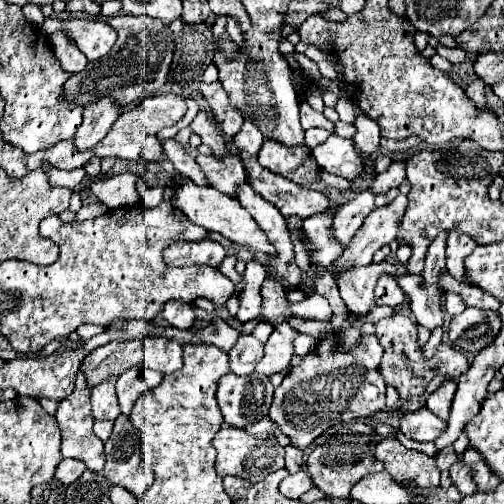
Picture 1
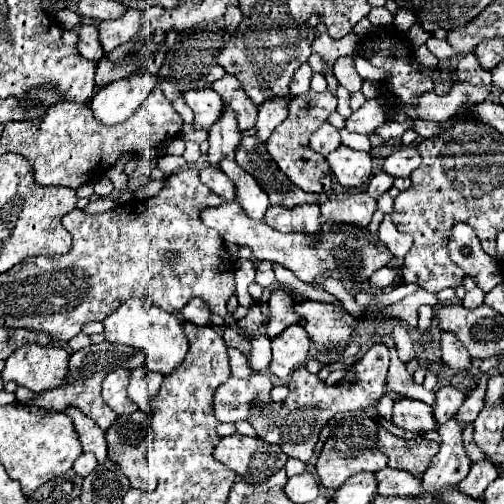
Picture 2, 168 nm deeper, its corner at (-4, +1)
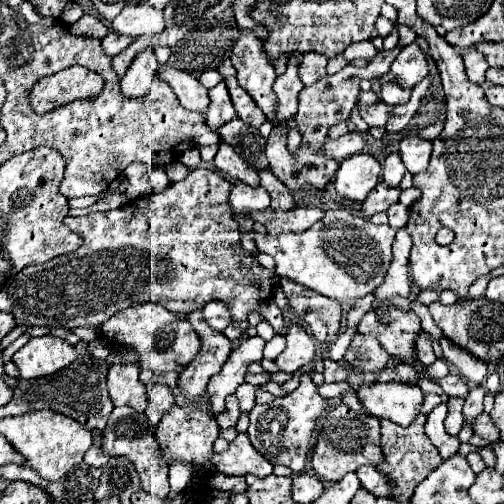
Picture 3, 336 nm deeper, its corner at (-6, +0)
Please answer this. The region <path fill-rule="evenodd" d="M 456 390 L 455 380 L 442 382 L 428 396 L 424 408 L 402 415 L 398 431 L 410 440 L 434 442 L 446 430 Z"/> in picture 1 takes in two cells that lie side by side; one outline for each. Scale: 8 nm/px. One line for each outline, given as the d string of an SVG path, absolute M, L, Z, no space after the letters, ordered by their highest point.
M455 380L442 382L442 384L428 396L425 408L431 410L440 420L447 421L450 416L450 409L456 390L457 382Z
M425 407L402 415L399 424L398 431L406 438L425 443L434 442L447 427L447 421L440 420L436 414Z

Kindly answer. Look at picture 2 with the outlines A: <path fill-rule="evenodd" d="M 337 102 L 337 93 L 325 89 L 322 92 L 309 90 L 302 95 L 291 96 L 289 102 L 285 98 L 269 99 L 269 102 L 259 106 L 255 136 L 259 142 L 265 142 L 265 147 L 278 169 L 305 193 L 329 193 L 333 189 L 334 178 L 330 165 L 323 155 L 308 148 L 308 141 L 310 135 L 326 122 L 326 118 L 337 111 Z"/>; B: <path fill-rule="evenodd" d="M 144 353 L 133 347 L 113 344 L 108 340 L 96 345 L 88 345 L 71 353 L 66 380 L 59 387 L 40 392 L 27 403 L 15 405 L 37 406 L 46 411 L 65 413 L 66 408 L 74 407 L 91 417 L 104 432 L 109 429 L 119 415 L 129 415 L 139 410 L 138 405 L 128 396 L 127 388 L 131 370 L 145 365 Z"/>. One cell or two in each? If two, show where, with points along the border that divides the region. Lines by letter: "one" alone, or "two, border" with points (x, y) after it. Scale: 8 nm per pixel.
A: two, border (289, 102), (287, 115), (273, 129), (265, 142)
B: two, border (131, 369), (118, 366), (101, 382), (101, 398), (118, 415)

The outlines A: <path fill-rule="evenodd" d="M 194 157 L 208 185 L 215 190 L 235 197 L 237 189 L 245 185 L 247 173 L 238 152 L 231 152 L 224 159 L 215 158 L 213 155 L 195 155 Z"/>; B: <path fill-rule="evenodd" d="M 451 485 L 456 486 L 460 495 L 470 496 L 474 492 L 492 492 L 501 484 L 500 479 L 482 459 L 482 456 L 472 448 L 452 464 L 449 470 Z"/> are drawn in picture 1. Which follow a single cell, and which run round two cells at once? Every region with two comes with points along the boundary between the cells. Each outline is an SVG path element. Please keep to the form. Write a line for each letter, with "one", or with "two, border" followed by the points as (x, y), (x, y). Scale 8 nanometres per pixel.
A: one
B: two, border (461, 458), (468, 467), (473, 484), (477, 490)

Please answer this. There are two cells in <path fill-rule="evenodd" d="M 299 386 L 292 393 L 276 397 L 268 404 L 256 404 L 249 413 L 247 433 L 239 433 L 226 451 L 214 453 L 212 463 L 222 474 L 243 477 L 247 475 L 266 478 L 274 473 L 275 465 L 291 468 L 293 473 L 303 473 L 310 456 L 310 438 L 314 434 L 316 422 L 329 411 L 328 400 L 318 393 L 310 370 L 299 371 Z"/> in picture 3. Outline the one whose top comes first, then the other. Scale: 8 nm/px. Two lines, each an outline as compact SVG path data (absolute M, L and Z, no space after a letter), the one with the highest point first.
M310 370L299 371L299 386L292 393L276 397L268 404L256 404L249 413L247 435L252 446L272 461L291 468L293 473L303 473L310 456L310 438L314 434L316 422L329 411L328 400L318 393L317 385L312 380Z
M239 433L226 451L214 453L212 463L222 474L243 477L247 475L266 478L274 473L275 464L262 456L254 446L247 433Z

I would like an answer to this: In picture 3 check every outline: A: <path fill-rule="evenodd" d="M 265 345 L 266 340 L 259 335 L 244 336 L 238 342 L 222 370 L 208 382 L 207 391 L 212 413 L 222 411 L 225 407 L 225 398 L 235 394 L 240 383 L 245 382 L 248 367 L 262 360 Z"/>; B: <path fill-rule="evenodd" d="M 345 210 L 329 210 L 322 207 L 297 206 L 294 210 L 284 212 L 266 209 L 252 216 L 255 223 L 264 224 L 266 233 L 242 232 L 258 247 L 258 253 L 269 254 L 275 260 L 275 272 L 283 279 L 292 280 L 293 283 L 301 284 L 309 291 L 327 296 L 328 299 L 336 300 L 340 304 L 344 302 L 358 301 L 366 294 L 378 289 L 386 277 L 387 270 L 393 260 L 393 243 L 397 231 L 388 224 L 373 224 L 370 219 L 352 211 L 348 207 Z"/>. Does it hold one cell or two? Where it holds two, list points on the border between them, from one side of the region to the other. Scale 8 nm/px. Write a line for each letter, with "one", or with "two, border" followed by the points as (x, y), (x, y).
A: one
B: two, border (325, 210), (322, 217), (303, 231), (285, 231), (279, 234), (266, 231)

